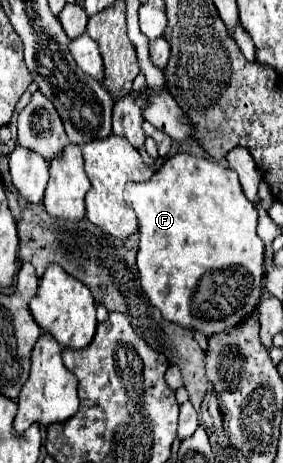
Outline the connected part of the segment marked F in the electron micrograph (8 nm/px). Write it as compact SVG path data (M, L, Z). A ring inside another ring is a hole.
M175 154L175 156L165 160L161 170L157 170L149 182L129 182L126 185L125 192L129 206L135 210L137 218L139 218L139 252L137 252L139 280L141 280L141 286L143 286L145 294L149 296L151 304L157 306L167 320L177 322L177 324L181 324L189 330L199 330L205 336L211 336L213 332L225 332L229 326L239 324L249 314L249 308L255 308L259 304L259 300L261 300L259 282L261 282L261 276L263 276L265 244L257 236L257 210L247 200L247 196L245 196L245 192L239 184L237 172L233 172L231 168L225 168L225 166L213 162L213 160L207 160L207 158L197 158L197 156L191 156L191 154Z

